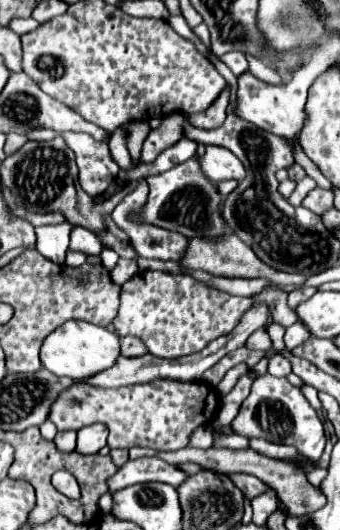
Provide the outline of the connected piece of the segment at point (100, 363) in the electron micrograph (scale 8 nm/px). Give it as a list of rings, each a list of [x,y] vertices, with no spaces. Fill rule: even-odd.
[[[70,320],[64,326],[60,326],[56,332],[52,332],[44,340],[40,352],[40,360],[46,370],[50,370],[56,376],[66,376],[72,380],[86,380],[100,374],[102,370],[108,370],[112,364],[116,364],[118,356],[120,356],[118,334],[80,320]]]

